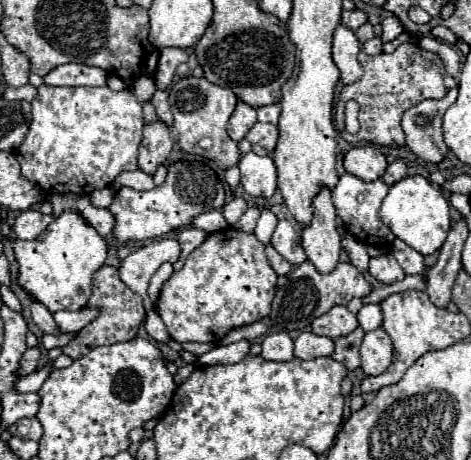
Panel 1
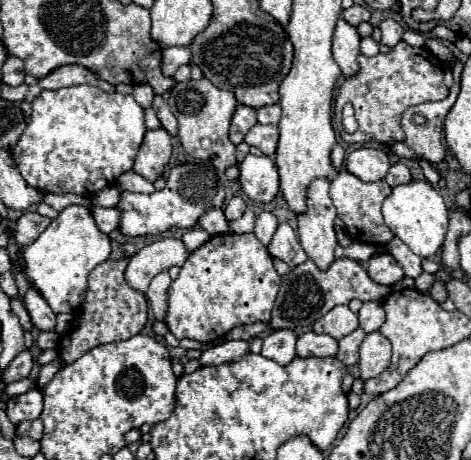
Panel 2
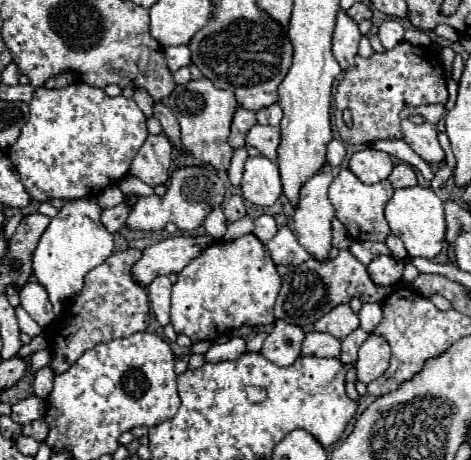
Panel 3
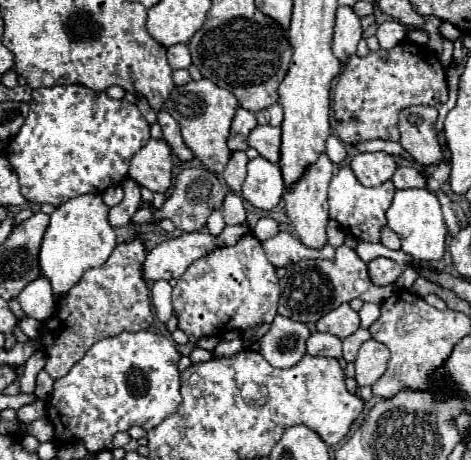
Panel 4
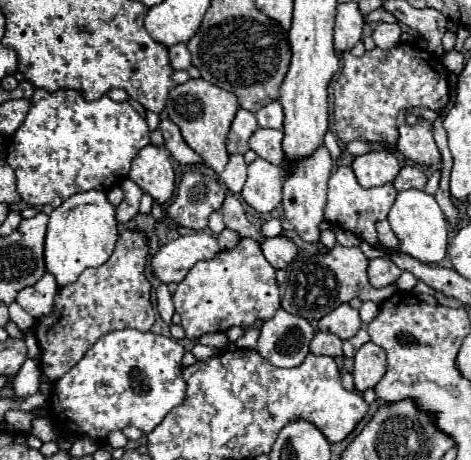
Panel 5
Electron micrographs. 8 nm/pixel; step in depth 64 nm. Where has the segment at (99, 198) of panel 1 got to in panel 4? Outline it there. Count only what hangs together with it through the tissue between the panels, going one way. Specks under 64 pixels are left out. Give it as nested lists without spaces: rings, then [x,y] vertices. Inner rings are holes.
[[[112,186],[112,188],[108,188],[108,190],[102,192],[102,200],[104,200],[104,204],[110,206],[110,208],[116,206],[116,204],[120,204],[122,198],[124,198],[124,190],[122,190],[122,186]]]

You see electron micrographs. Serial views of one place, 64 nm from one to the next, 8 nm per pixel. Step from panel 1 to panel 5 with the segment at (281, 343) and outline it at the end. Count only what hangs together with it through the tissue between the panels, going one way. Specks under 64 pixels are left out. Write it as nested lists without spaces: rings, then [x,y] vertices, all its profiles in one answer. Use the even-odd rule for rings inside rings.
[[[280,308],[274,318],[262,322],[256,350],[278,368],[294,368],[304,362],[312,336],[314,328],[308,320],[292,316]]]

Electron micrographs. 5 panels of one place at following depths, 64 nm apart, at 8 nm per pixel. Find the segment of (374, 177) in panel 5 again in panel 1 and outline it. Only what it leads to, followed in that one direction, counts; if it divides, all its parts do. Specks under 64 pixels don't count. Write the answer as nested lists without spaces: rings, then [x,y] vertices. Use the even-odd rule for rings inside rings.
[[[356,146],[344,154],[346,172],[362,178],[364,182],[382,178],[386,166],[386,156],[374,146]]]

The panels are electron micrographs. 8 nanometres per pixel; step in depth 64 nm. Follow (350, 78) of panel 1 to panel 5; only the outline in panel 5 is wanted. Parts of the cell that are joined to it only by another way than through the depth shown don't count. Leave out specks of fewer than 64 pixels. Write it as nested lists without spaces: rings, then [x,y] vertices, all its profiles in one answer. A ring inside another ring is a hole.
[[[356,2],[338,4],[336,12],[336,26],[334,26],[334,50],[338,54],[350,52],[356,42],[362,38],[364,16],[358,10]]]

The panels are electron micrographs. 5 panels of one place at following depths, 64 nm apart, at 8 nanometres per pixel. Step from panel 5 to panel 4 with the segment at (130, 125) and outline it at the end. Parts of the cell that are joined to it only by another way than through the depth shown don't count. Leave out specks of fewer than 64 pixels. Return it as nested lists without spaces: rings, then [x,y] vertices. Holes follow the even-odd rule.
[[[80,84],[38,88],[32,92],[30,114],[6,154],[28,202],[60,206],[70,198],[122,184],[132,156],[150,140],[148,128],[136,104],[126,98],[112,100]]]

